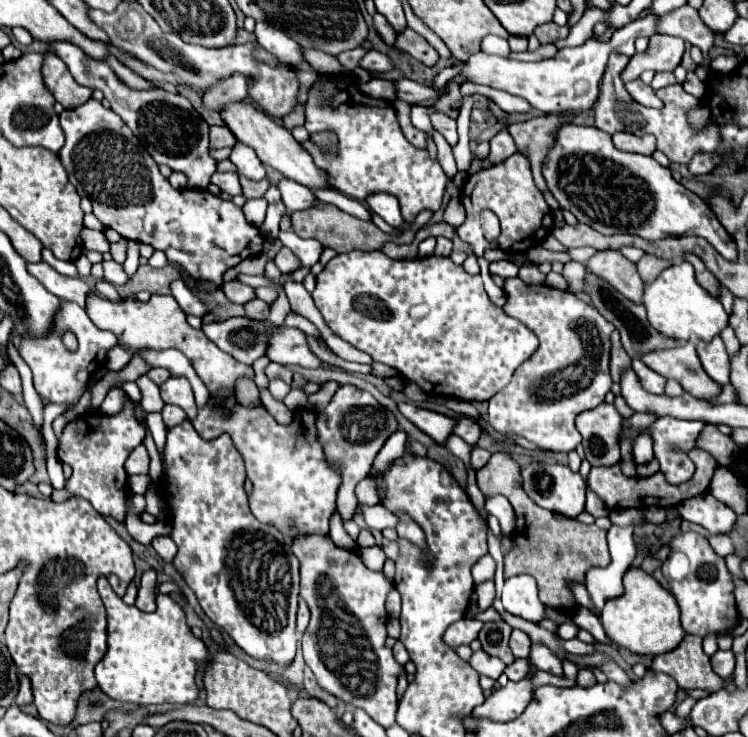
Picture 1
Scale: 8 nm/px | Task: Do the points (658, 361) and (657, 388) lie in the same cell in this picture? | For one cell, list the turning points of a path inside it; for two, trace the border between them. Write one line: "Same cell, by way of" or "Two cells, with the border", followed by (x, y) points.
Two cells, with the border (641, 357), (642, 362), (648, 368), (651, 368), (654, 372), (667, 379)

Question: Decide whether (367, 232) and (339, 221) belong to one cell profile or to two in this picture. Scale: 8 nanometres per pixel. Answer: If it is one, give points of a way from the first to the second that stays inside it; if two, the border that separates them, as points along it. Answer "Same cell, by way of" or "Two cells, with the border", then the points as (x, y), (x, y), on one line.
Same cell, by way of (354, 225)

